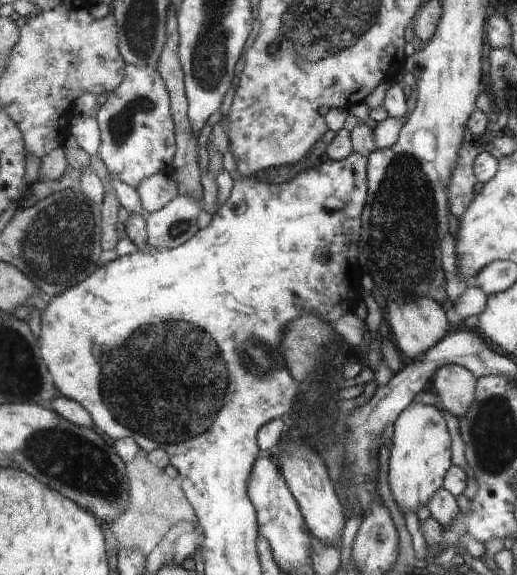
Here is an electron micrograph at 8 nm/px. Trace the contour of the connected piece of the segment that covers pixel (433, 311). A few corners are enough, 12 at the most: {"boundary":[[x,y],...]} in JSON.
{"boundary":[[431,297],[388,305],[394,343],[413,360],[448,335]]}

